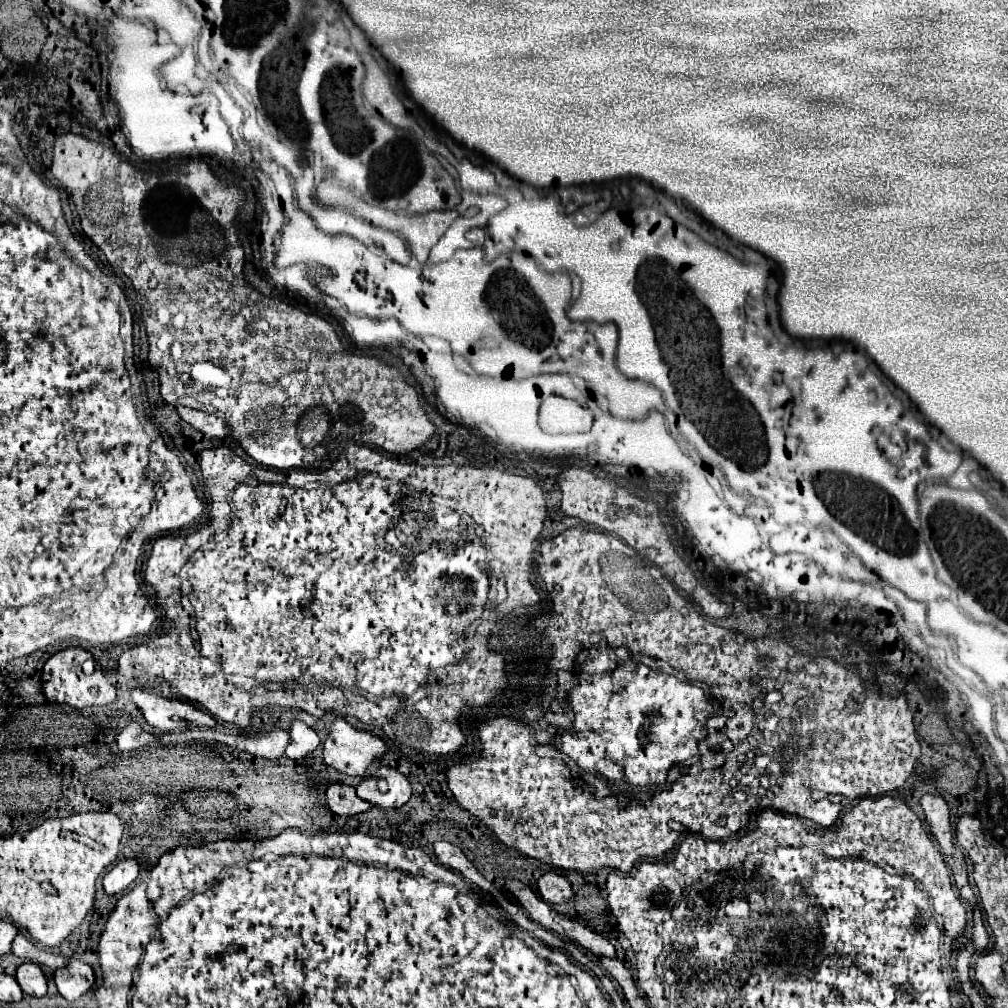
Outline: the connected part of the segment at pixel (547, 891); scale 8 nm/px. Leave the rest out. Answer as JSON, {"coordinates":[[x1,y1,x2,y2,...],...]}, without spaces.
{"coordinates":[[554,871,544,873,538,879,538,891,540,891,542,899,550,905,562,905,562,903,570,901,570,897,574,895,570,881,566,877,554,873]]}

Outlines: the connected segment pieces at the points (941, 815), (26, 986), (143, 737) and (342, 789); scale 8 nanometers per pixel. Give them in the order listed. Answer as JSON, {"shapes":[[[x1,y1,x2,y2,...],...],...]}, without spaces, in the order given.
{"shapes":[[[924,795,920,799,922,809,926,813,926,821,930,825,930,831,934,833,938,843,954,843,952,837,952,825,950,825,950,813,948,805,940,795]],[[22,963,18,969,16,969,16,979,22,987,22,991,26,995,34,995,34,997,44,997,46,995,46,977,40,969,40,965,36,963]],[[130,719,130,721,126,723,126,726,122,727,120,731,116,739,120,751,132,751,132,749,138,749,138,747,146,745,146,743,150,741,150,733,152,733,152,731,146,731,146,729,134,719]],[[330,783,326,789,326,803,336,815,358,815,370,809,368,801,362,801,356,797,356,791,352,785,346,783]]]}

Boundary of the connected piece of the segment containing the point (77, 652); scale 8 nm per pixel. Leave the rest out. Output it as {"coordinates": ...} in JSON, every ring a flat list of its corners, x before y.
{"coordinates":[[70,647,62,649,56,655,52,655,44,669,42,669,42,685,44,693,52,701,62,701,68,703,76,709,84,709,84,703,98,703,98,701,114,701,116,699,116,689,104,675,100,663,92,657,90,651,82,647]]}

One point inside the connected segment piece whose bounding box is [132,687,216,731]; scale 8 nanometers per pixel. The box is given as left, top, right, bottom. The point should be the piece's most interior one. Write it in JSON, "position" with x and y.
{"position":[165,714]}

